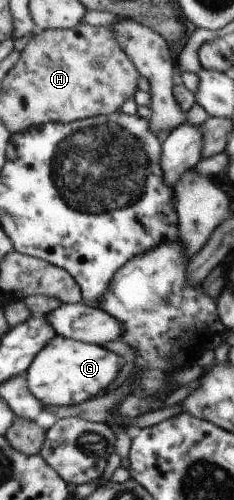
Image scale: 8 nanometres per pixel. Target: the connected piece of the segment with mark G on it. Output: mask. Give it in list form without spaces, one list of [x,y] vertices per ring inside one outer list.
[[[55,336],[24,371],[27,389],[42,405],[72,406],[103,395],[123,367],[124,361],[97,344]]]

